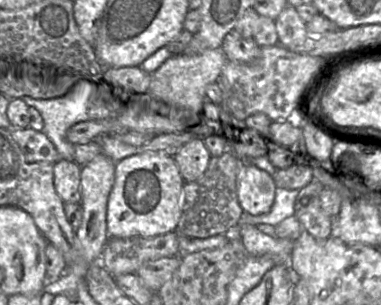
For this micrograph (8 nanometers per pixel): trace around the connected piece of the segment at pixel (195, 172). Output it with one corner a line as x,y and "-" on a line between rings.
190,140
173,156
184,184
197,181
206,171
210,156
202,140

